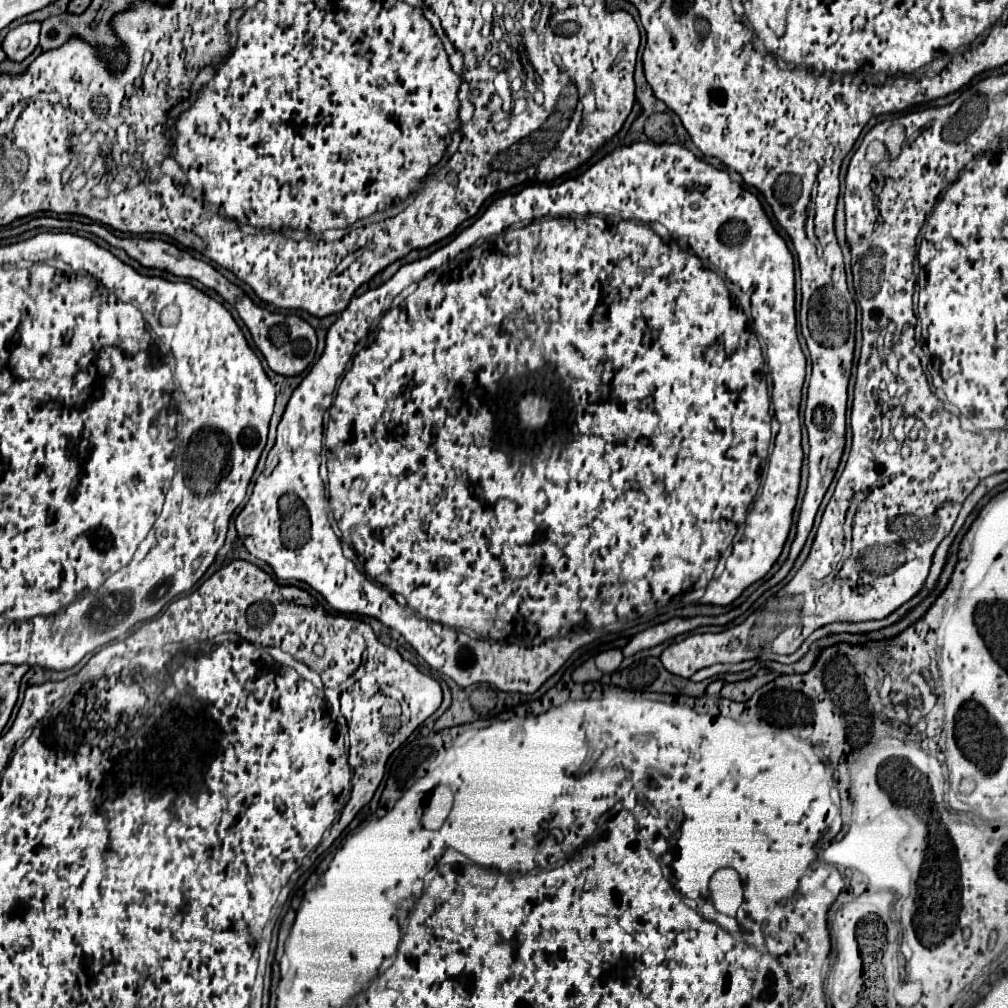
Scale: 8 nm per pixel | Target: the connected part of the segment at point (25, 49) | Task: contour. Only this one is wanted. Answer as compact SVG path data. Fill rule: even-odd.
M35 21L23 23L17 29L11 29L1 45L7 57L13 61L23 61L27 55L31 55L39 43L39 29L41 29L41 23L35 23Z

